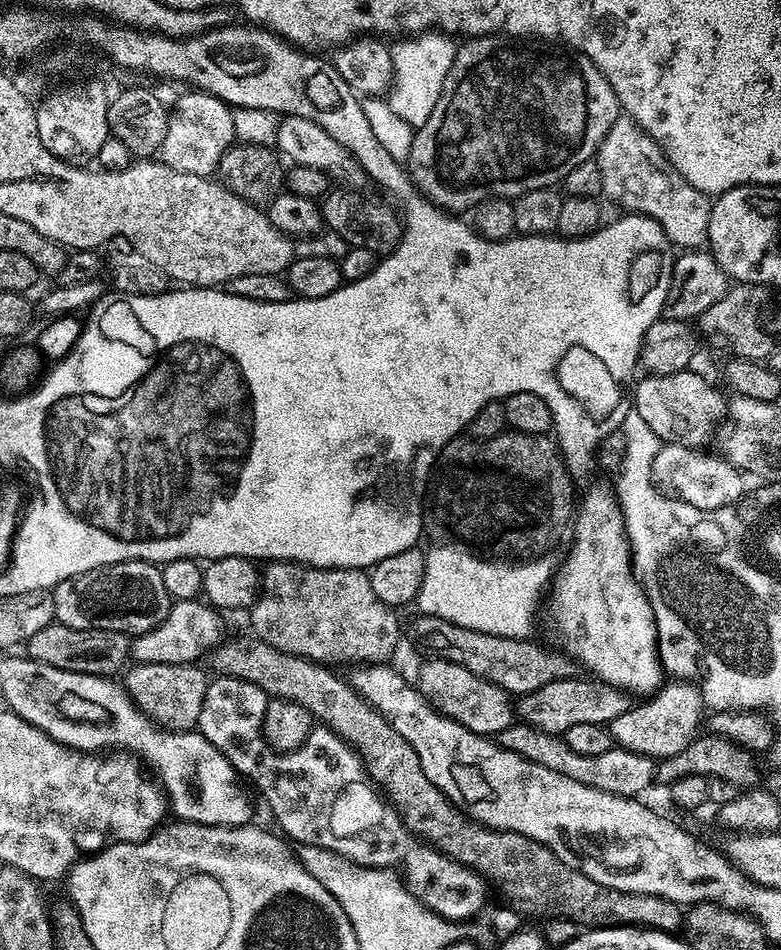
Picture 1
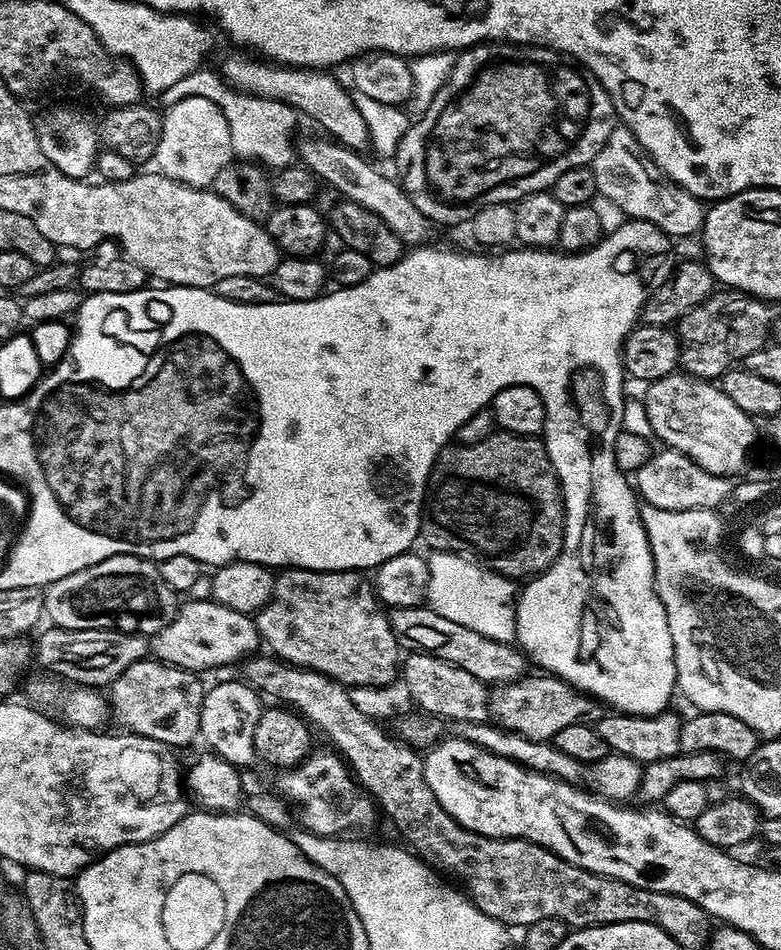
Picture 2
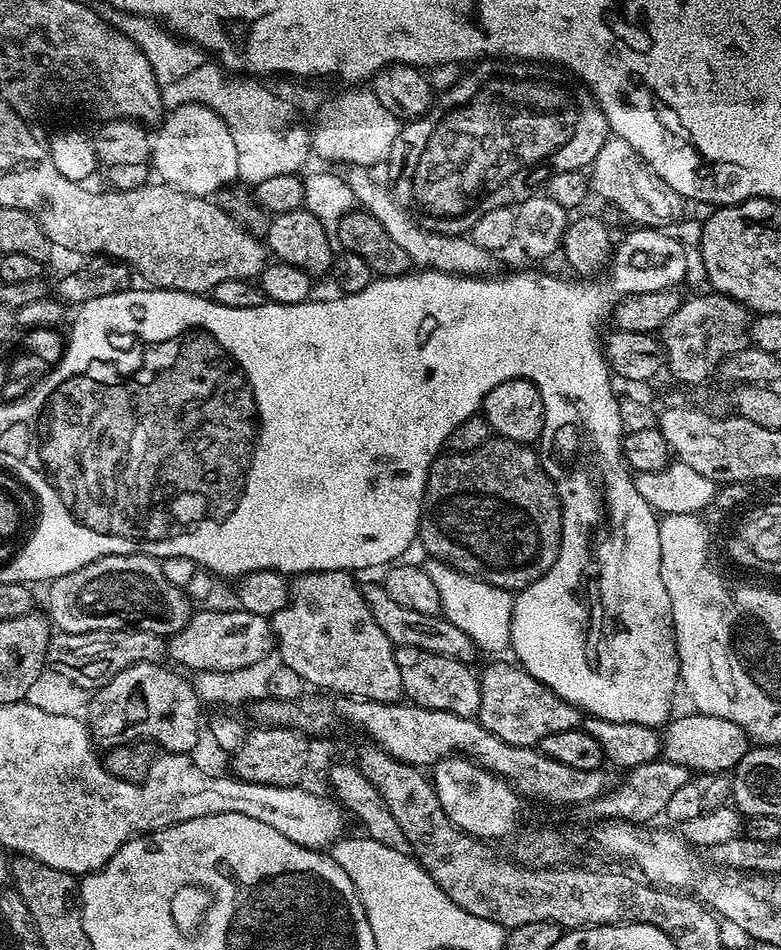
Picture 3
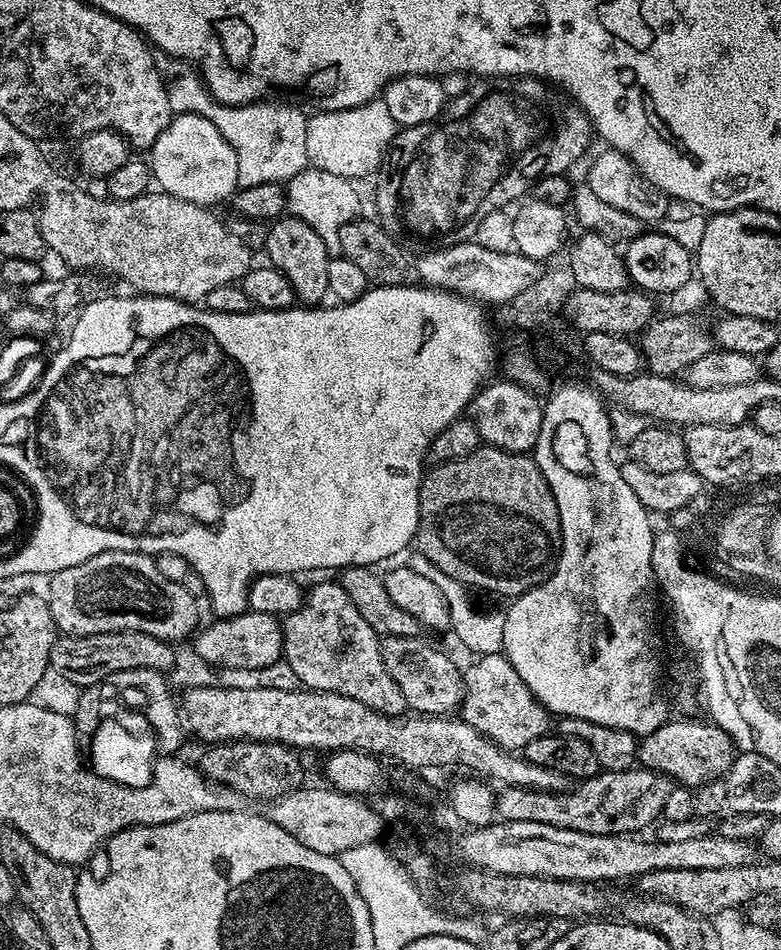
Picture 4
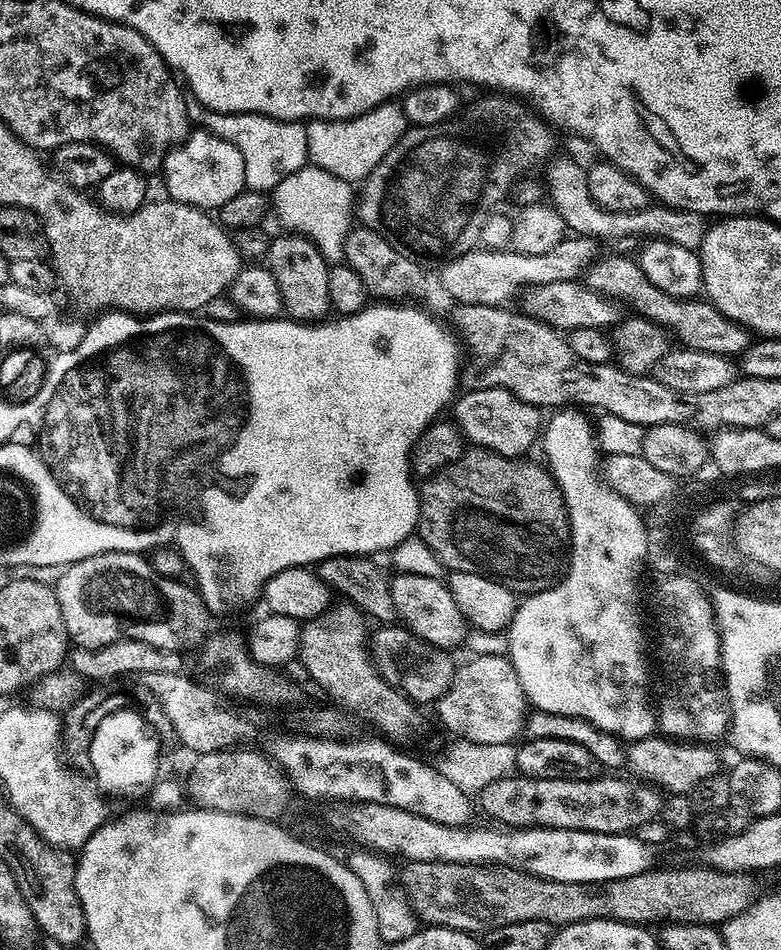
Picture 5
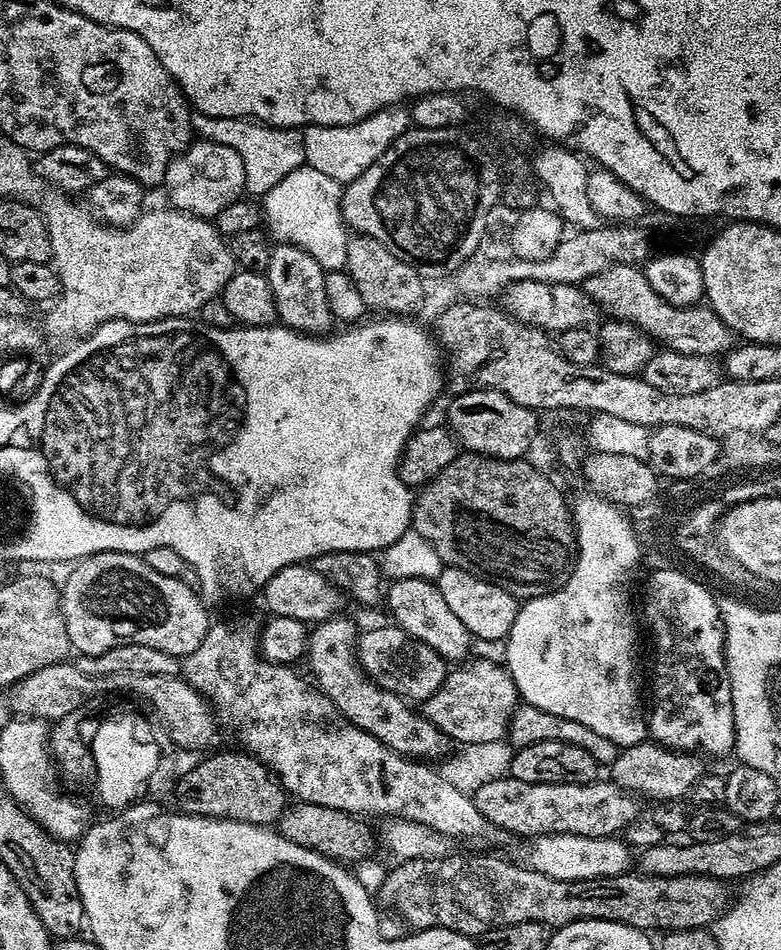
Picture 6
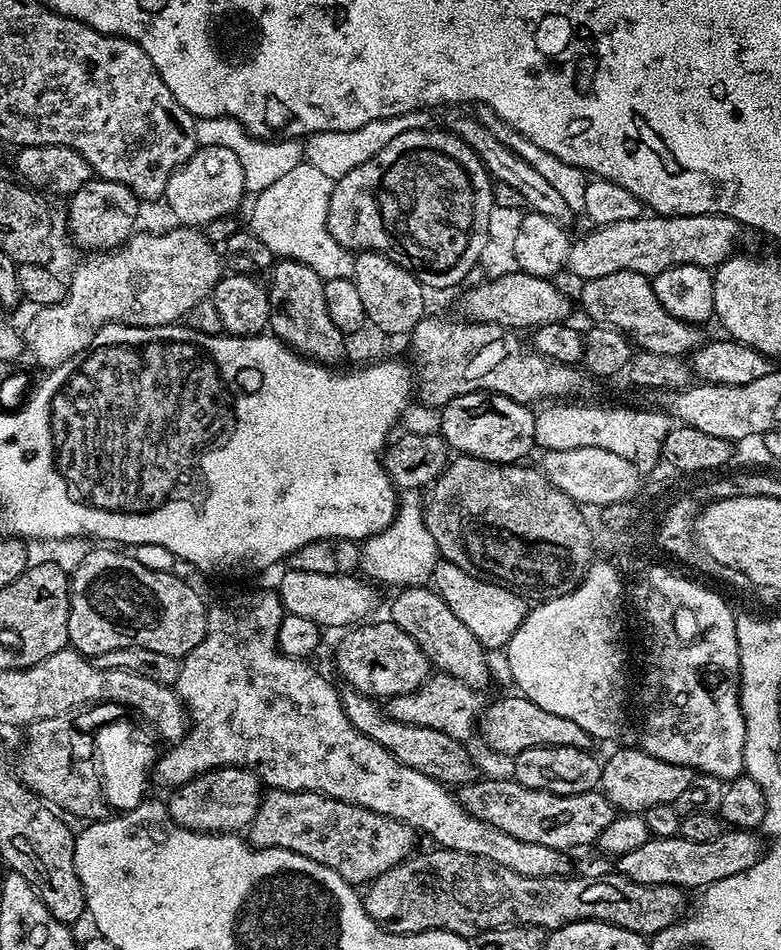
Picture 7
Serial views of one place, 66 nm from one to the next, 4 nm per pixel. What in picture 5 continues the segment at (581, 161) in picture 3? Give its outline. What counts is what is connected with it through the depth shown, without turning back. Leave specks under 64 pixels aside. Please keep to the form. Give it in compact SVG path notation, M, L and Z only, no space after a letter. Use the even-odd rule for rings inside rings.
M483 94L464 109L460 120L409 127L363 181L364 189L359 189L359 223L382 234L390 246L407 256L426 258L426 248L434 248L446 236L454 238L466 224L470 226L454 246L454 256L472 251L480 244L482 222L499 205L496 203L511 193L517 180L536 170L532 168L553 159L553 125L523 99L512 94Z

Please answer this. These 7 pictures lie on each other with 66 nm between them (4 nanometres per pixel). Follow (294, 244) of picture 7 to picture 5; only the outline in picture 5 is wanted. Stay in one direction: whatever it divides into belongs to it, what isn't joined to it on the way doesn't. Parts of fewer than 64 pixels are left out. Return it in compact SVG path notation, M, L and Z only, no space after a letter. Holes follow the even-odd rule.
M315 166L298 169L284 178L272 192L272 206L285 229L310 238L318 250L336 248L336 232L354 227L356 194L353 185Z

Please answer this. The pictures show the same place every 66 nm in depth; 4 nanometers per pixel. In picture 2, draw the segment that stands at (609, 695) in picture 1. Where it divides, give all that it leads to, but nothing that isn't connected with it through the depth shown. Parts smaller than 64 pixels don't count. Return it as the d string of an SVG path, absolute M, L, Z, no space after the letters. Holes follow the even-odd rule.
M526 674L509 684L497 684L488 697L489 717L500 727L522 734L531 740L551 741L558 730L575 724L597 724L606 715L605 705L593 696L580 692L573 684L551 674Z

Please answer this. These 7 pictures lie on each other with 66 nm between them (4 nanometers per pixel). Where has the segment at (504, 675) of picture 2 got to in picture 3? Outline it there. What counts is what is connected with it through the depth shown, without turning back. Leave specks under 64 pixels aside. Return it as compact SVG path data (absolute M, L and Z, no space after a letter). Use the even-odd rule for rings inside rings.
M380 582L368 585L365 583L362 591L366 606L370 606L370 614L374 614L374 622L378 622L378 626L382 626L386 638L390 638L390 642L396 648L426 650L430 654L460 660L466 665L471 665L472 659L478 656L475 642L468 634L458 630L458 626L454 626L454 622L447 620L444 615L418 614L418 610L410 610L408 607L400 605L399 602L394 602L394 598L390 598L390 594L386 594L384 585Z

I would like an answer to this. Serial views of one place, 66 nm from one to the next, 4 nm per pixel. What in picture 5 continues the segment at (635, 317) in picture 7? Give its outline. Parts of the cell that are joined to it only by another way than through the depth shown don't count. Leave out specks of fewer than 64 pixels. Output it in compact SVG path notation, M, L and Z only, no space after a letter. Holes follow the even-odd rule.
M604 256L601 260L599 258L593 259L586 269L586 283L589 288L598 290L603 296L619 300L631 309L635 315L645 316L647 320L653 320L655 324L663 325L675 337L677 335L680 338L679 343L685 348L706 350L714 354L740 358L743 357L744 351L754 342L752 332L738 322L734 322L734 318L726 318L726 314L719 312L707 299L681 298L658 290L658 286L654 286L654 282L650 282L650 278L646 278L646 274L640 269L639 263L633 257L632 260L628 256Z

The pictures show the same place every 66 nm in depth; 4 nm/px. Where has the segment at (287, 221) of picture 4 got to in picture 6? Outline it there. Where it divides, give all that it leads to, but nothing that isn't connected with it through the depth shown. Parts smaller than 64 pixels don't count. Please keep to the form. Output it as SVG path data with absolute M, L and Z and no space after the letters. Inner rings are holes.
M277 243L273 247L266 275L274 294L276 319L283 327L293 328L295 332L303 332L309 336L320 336L333 327L330 306L326 303L324 274L323 266L318 264L313 255L306 254L306 250L287 243Z

